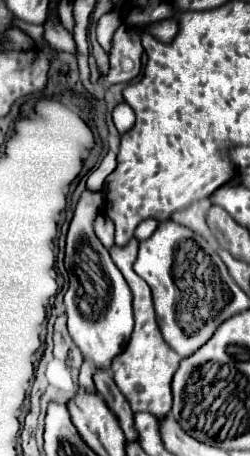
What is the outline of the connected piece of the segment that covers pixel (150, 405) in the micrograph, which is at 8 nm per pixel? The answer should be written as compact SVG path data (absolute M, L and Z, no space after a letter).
M132 239L124 247L114 245L110 249L110 255L112 255L114 263L118 265L120 273L124 275L124 279L126 279L126 283L128 283L132 295L134 295L134 319L136 319L132 337L130 337L126 349L118 357L114 357L112 365L110 365L110 371L114 375L116 385L126 395L126 399L128 399L134 413L148 411L148 413L152 413L156 417L162 417L172 409L170 383L172 383L172 375L176 373L176 365L180 363L182 357L170 345L166 345L166 341L164 341L164 337L162 337L162 333L158 329L158 323L156 323L150 287L132 269L132 265L136 261L136 255L138 255L138 241Z

